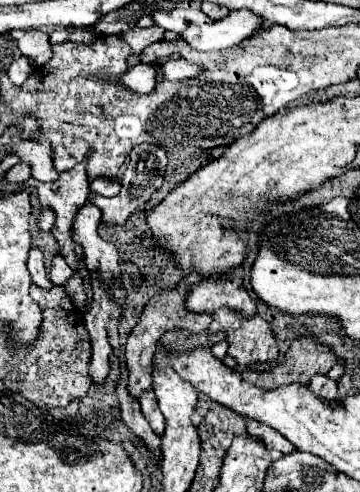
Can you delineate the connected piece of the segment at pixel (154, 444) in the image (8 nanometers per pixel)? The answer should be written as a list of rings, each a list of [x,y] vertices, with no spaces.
[[[120,360],[120,380],[118,380],[118,386],[116,386],[116,394],[118,394],[118,400],[120,400],[120,410],[122,410],[122,422],[138,436],[146,442],[148,450],[152,452],[152,456],[158,460],[160,458],[160,438],[154,434],[154,430],[150,428],[150,424],[146,422],[146,418],[142,416],[140,412],[140,404],[130,396],[128,392],[128,370],[126,370],[126,362]]]

